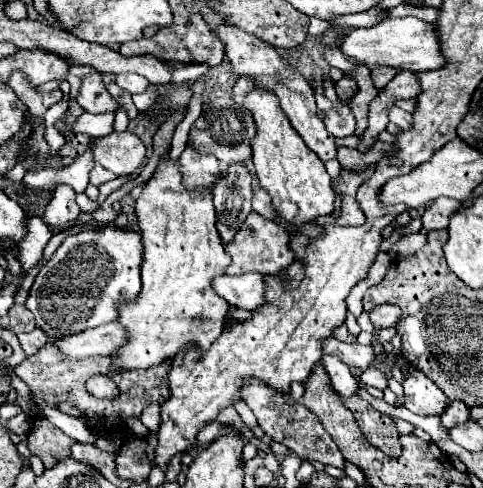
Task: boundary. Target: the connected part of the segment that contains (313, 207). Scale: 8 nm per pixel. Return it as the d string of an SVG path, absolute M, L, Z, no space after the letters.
M254 88L244 98L244 104L248 110L252 110L256 120L256 138L252 144L252 162L256 168L256 176L260 180L260 186L270 194L274 212L290 224L288 234L294 236L298 234L298 226L308 224L334 210L336 194L332 190L332 178L328 176L324 162L312 150L306 150L306 144L290 126L274 94L266 94L266 90Z

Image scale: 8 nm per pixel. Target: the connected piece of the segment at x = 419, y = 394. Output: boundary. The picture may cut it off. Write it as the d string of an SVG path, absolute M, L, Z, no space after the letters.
M410 366L410 372L404 376L402 386L404 386L404 406L410 412L422 416L438 416L450 402L426 374L420 374L416 366Z

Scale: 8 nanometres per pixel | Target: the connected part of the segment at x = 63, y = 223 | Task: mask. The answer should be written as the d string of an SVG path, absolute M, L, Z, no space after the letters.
M58 184L54 188L54 198L50 200L48 208L42 214L42 220L46 226L50 226L50 230L68 230L72 226L72 222L76 222L80 218L80 208L76 204L76 192L72 186L68 184Z

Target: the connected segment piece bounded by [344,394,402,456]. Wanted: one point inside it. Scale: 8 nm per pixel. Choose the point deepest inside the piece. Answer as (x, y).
(377, 427)

